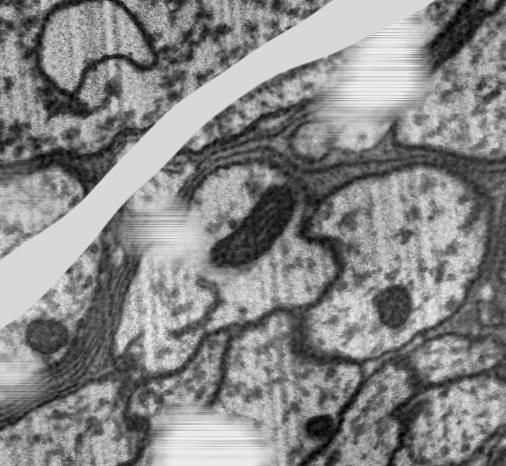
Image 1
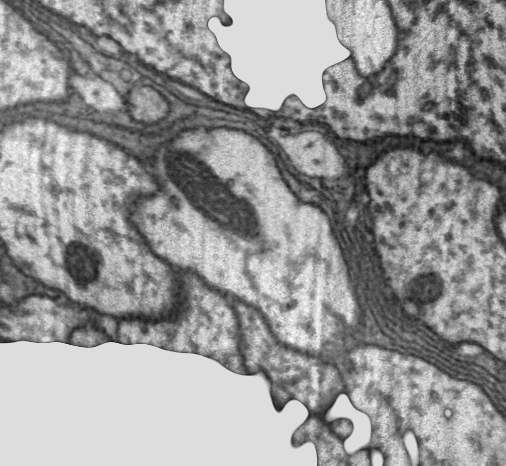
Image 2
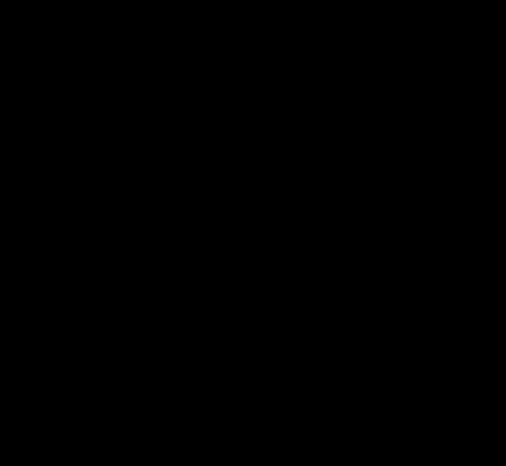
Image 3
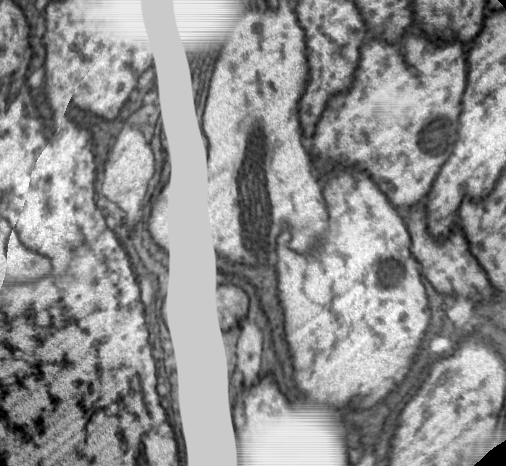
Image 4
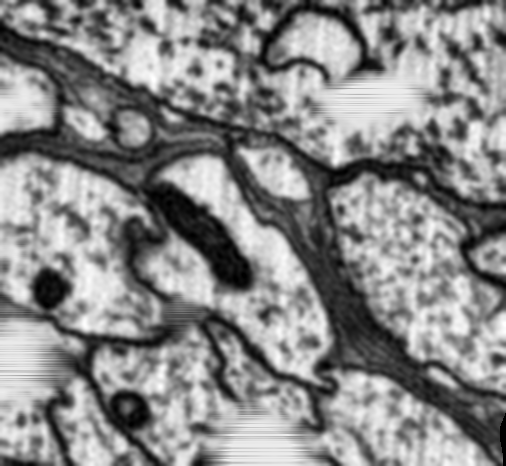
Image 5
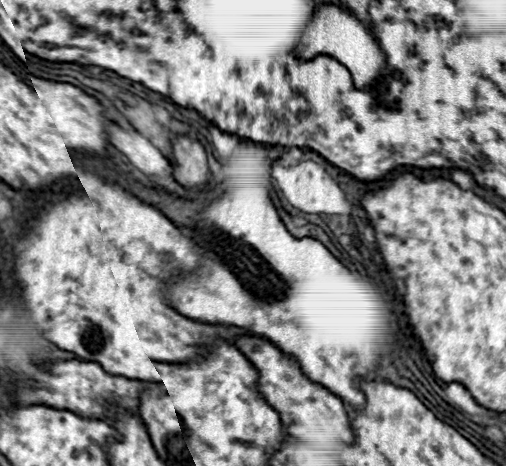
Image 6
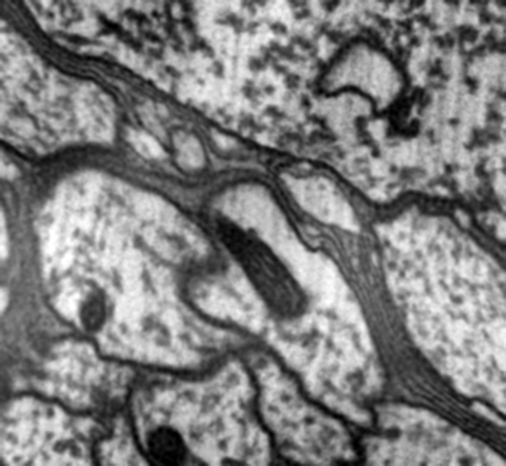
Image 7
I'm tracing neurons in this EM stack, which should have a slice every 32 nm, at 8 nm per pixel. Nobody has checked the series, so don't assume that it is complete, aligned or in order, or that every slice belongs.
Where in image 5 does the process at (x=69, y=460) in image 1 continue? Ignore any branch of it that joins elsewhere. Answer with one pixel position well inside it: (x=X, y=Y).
(x=399, y=451)

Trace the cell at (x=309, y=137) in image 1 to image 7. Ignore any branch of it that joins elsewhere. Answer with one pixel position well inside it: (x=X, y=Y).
(x=189, y=154)

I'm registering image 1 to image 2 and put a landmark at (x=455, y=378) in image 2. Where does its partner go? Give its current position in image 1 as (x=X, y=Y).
(x=9, y=426)

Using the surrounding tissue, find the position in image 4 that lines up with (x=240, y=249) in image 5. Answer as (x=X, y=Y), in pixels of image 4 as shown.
(x=240, y=145)

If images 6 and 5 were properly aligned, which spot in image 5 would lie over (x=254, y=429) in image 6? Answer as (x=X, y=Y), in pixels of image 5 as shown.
(x=217, y=418)

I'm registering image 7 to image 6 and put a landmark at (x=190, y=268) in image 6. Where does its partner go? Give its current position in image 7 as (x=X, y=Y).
(x=202, y=257)

